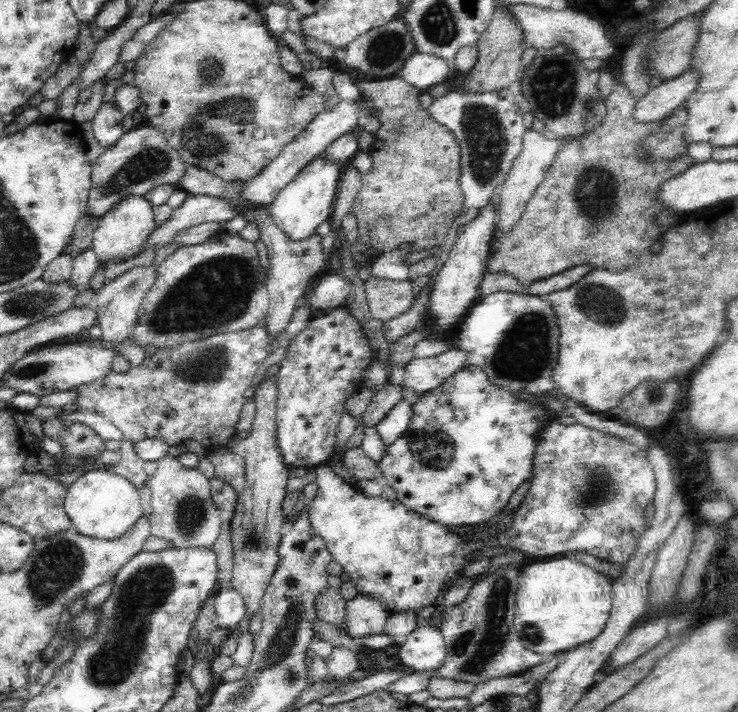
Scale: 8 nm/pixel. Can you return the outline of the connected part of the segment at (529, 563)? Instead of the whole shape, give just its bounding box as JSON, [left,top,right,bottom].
[514,558,613,658]

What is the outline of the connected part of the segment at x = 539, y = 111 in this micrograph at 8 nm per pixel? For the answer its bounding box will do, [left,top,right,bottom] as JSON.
[517,45,606,141]

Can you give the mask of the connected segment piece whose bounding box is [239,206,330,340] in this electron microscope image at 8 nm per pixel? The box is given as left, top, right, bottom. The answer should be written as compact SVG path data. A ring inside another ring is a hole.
M268 206L257 208L245 208L239 214L246 222L255 222L260 229L260 240L266 245L269 254L269 269L265 285L269 292L268 314L263 323L270 333L270 340L283 333L288 326L296 310L296 300L304 297L304 294L312 285L313 277L329 265L330 255L324 255L321 242L324 237L317 234L300 242L291 241L282 229L274 223L272 215L268 212Z

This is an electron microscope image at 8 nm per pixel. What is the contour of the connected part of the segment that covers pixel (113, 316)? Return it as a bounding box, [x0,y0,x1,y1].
[94,264,157,342]

